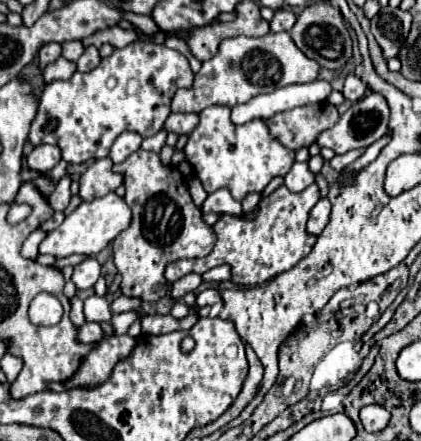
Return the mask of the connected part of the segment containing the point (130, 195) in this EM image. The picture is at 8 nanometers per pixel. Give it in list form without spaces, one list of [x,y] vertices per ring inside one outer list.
[[[137,149],[113,169],[125,175],[125,203],[133,211],[131,225],[113,241],[115,265],[123,277],[121,293],[157,301],[167,295],[165,265],[183,257],[205,257],[215,245],[215,231],[201,219],[201,211],[187,191],[187,177],[179,167],[163,165],[159,153]]]

